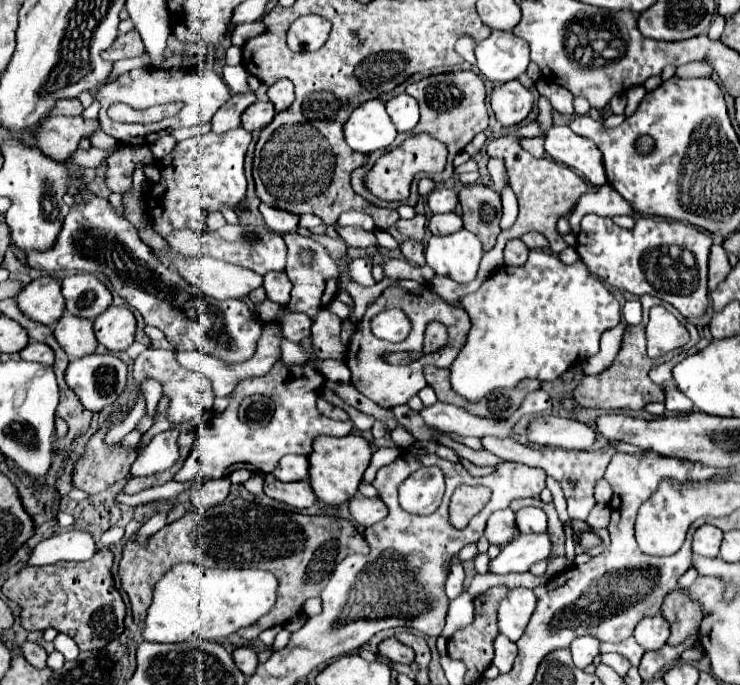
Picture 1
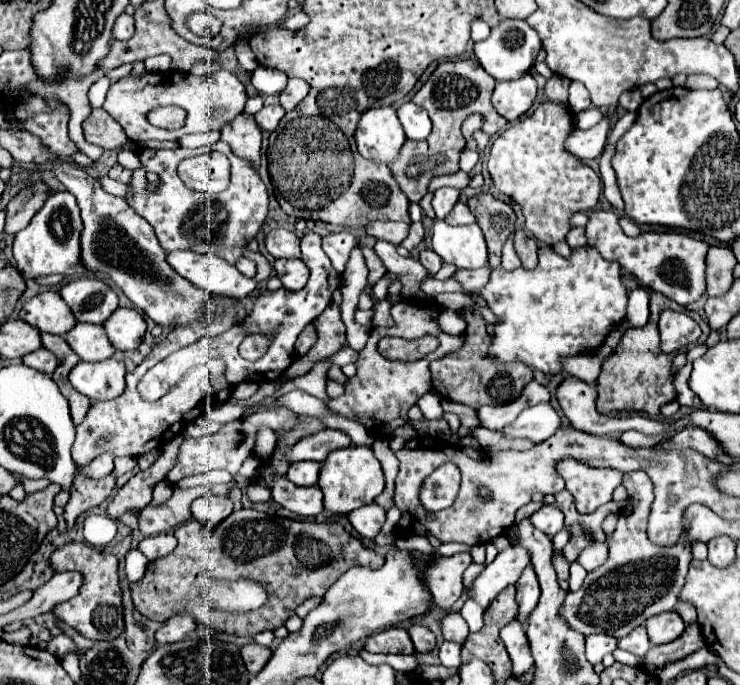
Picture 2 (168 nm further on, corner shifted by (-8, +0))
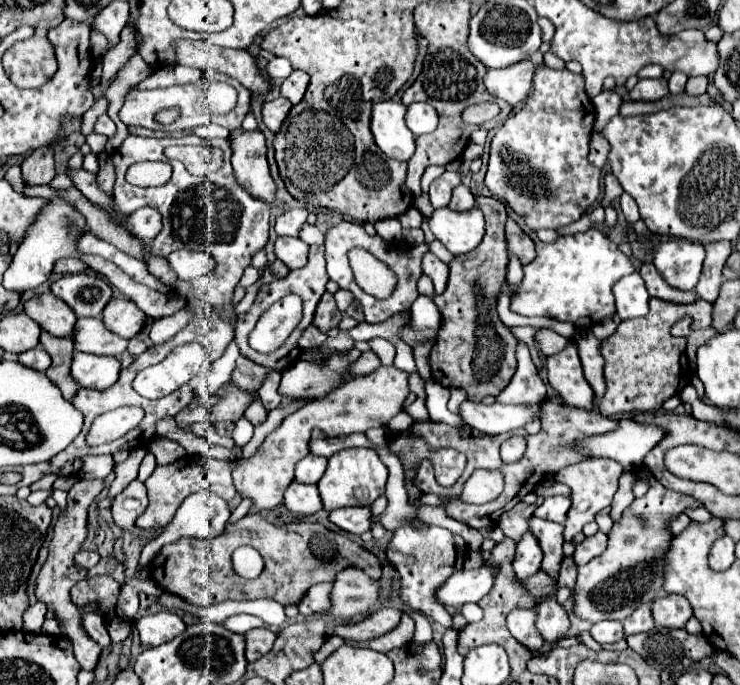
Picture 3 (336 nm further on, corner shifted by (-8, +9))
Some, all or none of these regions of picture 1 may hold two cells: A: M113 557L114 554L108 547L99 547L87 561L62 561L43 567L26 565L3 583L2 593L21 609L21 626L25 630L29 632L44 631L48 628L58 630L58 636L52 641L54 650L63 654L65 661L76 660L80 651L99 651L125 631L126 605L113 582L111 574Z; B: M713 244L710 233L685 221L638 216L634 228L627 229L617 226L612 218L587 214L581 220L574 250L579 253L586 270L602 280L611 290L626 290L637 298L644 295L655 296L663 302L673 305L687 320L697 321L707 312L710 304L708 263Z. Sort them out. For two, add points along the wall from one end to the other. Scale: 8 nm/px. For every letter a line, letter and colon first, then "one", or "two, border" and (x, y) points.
A: two, border (59, 633), (66, 633), (74, 641), (79, 651)
B: one

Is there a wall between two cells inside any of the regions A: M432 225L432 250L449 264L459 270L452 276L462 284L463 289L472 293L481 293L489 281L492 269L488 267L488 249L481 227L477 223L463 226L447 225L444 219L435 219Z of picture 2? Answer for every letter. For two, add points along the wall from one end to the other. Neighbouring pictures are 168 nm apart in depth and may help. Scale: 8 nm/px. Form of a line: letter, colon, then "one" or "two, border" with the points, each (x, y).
A: two, border (487, 266), (473, 268), (459, 269)

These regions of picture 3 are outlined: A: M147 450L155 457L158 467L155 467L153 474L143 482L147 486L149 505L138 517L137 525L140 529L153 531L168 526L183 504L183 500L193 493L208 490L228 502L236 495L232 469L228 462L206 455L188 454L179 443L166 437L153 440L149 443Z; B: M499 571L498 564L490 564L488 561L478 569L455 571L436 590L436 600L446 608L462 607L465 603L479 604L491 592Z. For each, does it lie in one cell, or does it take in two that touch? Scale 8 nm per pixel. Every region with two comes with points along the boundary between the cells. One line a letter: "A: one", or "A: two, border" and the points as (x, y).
A: two, border (188, 454), (177, 458), (170, 464), (158, 466)
B: one

